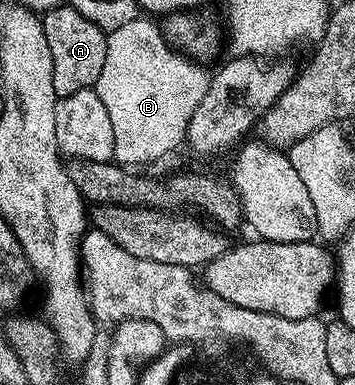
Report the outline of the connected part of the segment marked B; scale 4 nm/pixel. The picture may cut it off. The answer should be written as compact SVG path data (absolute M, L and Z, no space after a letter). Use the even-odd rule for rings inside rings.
M140 18L136 22L112 30L106 37L106 53L104 54L104 70L100 70L100 78L94 83L94 92L104 102L108 110L108 118L112 121L112 134L116 137L114 160L123 166L142 166L153 160L162 160L169 152L183 147L188 130L188 122L192 114L196 114L196 106L200 106L204 94L208 94L211 73L205 72L201 63L178 51L166 38L161 27L150 18Z

